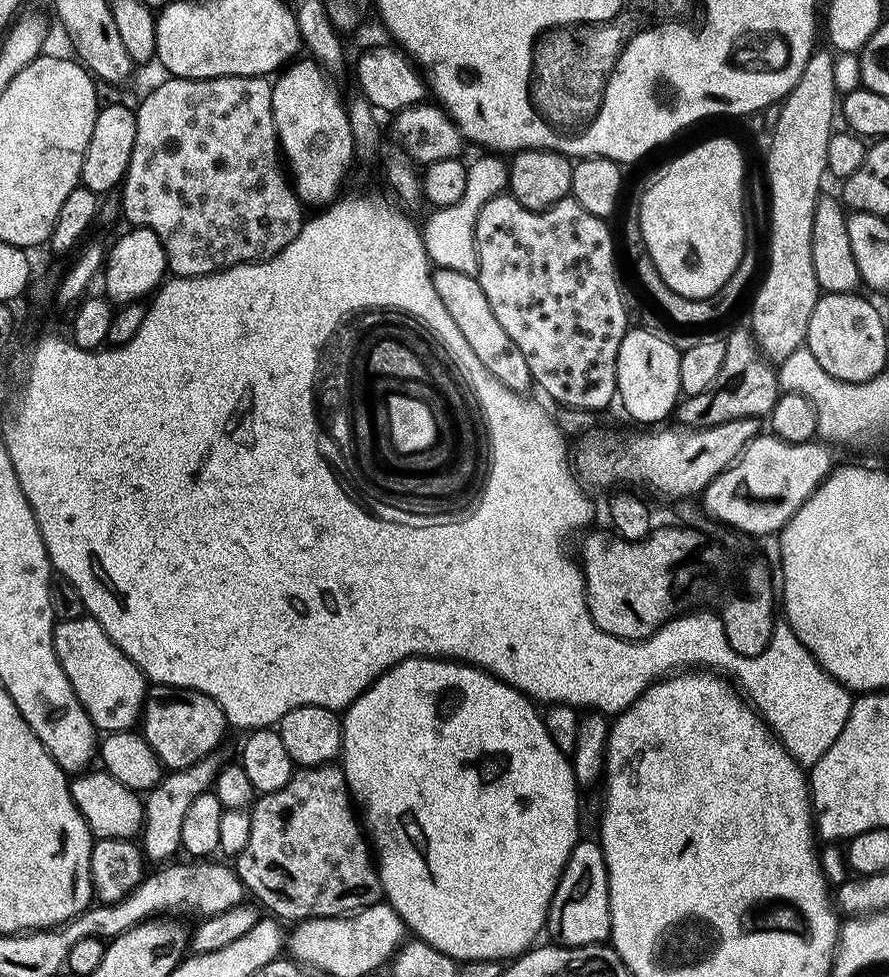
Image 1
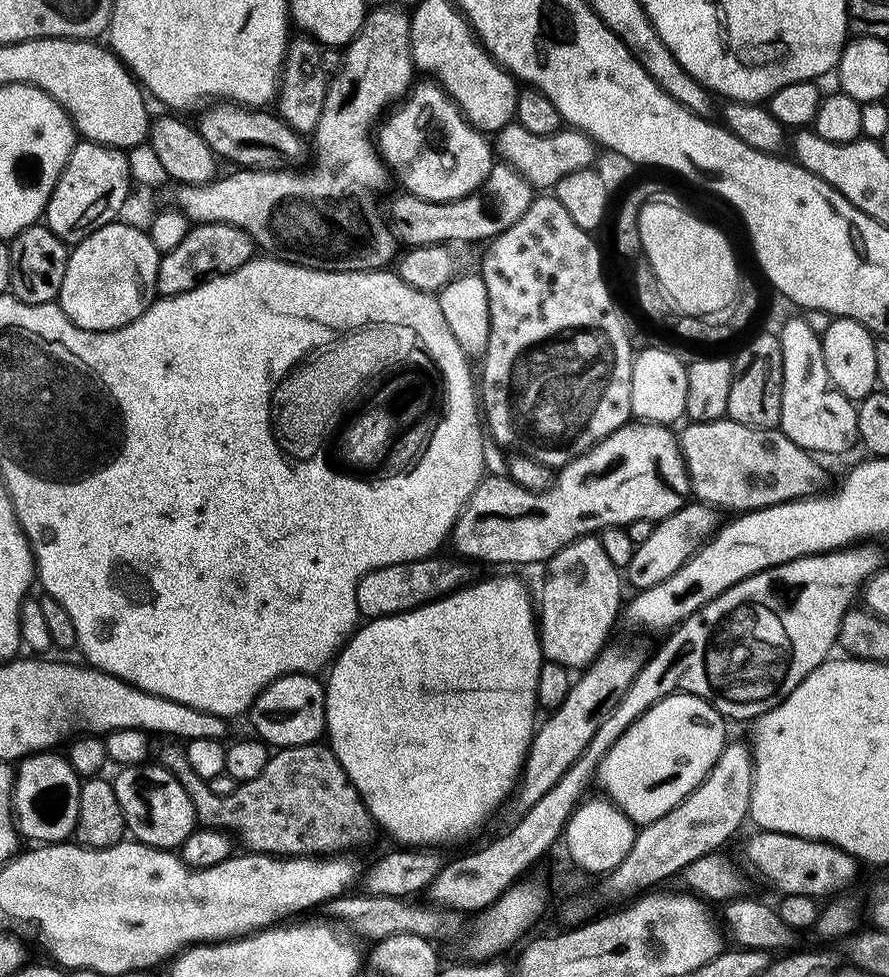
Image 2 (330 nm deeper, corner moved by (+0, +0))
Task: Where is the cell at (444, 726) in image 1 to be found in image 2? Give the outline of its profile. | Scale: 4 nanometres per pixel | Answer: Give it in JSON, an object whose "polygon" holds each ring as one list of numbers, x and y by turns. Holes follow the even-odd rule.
{"polygon":[[492,576,489,580,483,578,477,579,462,588,458,592,451,592,450,595,444,596,441,600,431,600,429,604,424,604,420,608,415,608,409,612,399,612,396,616,377,616,369,619,367,622,361,623,356,631,352,633,347,644,340,649,335,657,334,663,331,665,330,671,327,673,326,687,324,690,324,705,326,706,326,740,332,749,332,753,338,758,338,762,342,762,342,770,346,770,346,774,350,778,350,782,360,792,360,797,365,806,368,807,368,813,377,825,380,824,396,839,395,843,400,846,409,848,426,848,429,850,443,849,443,844,456,844,459,840,464,840,467,836,472,836,492,815,496,812,496,807,500,803,507,801,511,797,517,783,518,777,524,767,524,761,528,755,528,747,532,745,532,735,535,734,538,727,538,705,536,702,536,691,538,690,538,670,542,663,542,653,540,651,540,634,538,631,538,616,534,611,534,600,528,597,528,588,516,576]]}

